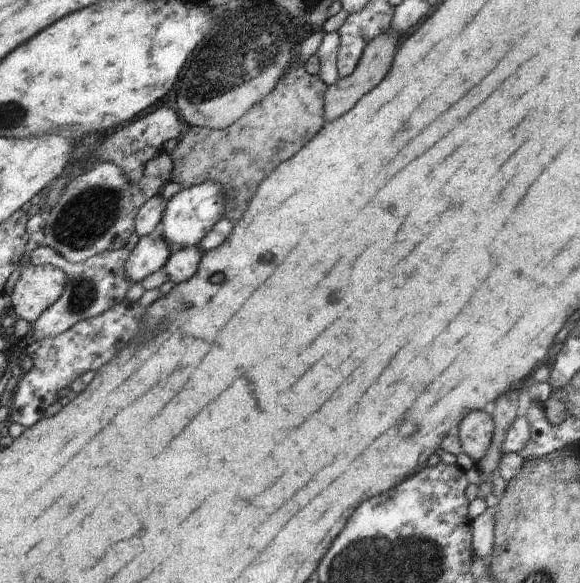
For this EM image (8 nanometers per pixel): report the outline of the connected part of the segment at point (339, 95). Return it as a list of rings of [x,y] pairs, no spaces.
[[[392,31],[380,34],[376,39],[368,43],[367,49],[364,50],[363,58],[360,60],[355,73],[349,78],[341,78],[338,80],[338,83],[328,86],[325,95],[325,115],[328,115],[328,121],[336,121],[336,119],[340,119],[342,115],[346,115],[348,111],[352,111],[352,109],[356,107],[356,103],[358,103],[366,93],[370,93],[374,87],[380,85],[380,81],[384,79],[386,71],[390,69],[392,55],[394,55],[394,51],[396,51],[396,43],[398,43],[398,34]]]

